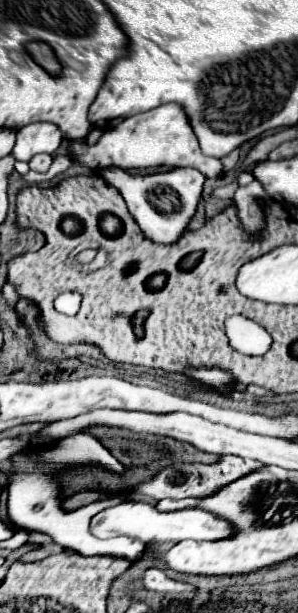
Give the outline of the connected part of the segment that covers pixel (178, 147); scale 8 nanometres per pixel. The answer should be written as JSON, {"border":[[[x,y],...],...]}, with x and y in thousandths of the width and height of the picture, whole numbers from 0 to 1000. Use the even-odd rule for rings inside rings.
{"border":[[[587,166],[419,192],[386,209],[352,212],[332,232],[312,238],[299,238],[279,228],[245,228],[238,245],[252,258],[299,277],[346,277],[372,271],[413,277],[507,274],[507,271],[648,271],[674,277],[674,284],[688,284],[695,290],[735,290],[748,274],[735,261],[674,251],[661,222],[634,202],[634,189],[621,189],[607,170]]]}

